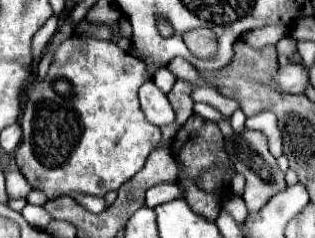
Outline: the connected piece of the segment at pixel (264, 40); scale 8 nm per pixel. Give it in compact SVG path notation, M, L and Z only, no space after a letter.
M272 25L272 27L262 27L262 29L254 29L254 31L246 31L242 35L242 41L248 43L250 47L262 49L262 47L268 47L268 45L276 45L286 33L288 33L286 25Z

